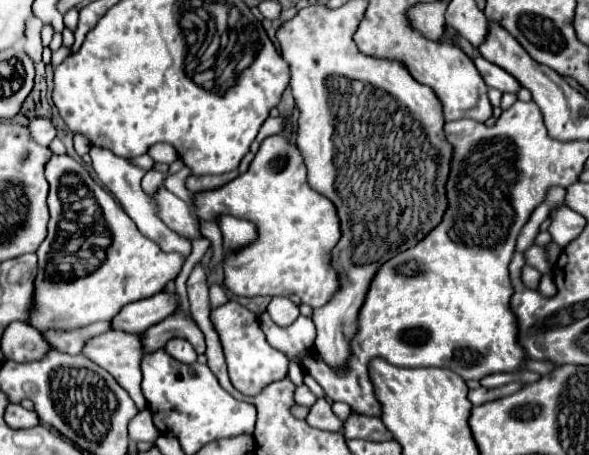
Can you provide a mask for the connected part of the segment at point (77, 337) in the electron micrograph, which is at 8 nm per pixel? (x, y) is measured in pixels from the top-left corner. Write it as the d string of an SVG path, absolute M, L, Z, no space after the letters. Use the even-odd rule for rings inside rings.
M93 323L89 327L81 327L81 329L73 329L73 331L47 329L41 333L43 333L43 337L47 337L47 341L51 341L51 347L55 347L57 351L77 355L77 353L81 353L87 339L91 339L99 333L105 333L109 329L111 329L111 323Z

